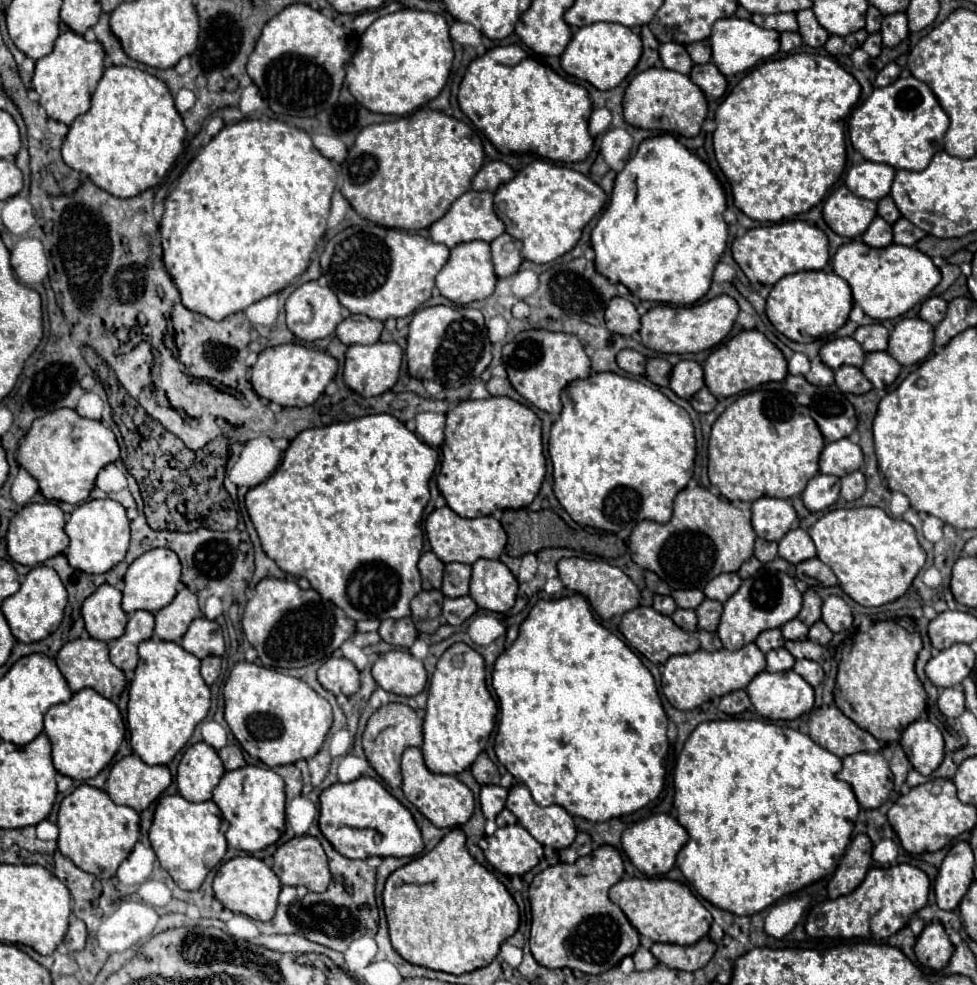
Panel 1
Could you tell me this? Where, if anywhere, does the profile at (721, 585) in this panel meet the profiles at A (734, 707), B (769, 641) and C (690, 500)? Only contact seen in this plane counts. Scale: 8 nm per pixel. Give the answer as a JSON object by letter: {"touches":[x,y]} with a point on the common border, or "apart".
{"A":"apart","B":"apart","C":{"touches":[717,576]}}

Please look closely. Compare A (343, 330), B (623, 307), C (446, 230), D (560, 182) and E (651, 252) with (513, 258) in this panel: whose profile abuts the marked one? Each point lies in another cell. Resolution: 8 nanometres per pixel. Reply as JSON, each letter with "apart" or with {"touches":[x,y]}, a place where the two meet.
{"A":"apart","B":"apart","C":{"touches":[497,237]},"D":{"touches":[517,240]},"E":"apart"}

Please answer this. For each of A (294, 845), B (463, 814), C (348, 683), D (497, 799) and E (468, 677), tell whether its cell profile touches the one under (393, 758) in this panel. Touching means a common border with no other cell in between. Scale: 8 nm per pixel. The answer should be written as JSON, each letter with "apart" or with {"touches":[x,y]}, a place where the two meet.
{"A":"apart","B":{"touches":[400,762]},"C":"apart","D":"apart","E":{"touches":[422,731]}}

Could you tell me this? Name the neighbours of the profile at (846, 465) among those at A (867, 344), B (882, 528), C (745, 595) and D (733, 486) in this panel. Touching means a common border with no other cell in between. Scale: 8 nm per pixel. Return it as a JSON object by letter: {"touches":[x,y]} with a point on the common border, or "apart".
{"A":"apart","B":"apart","C":"apart","D":{"touches":[819,457]}}

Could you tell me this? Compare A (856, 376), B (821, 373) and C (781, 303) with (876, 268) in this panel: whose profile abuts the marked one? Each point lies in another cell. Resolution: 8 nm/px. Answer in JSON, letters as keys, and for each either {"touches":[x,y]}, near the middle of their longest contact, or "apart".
{"A":"apart","B":"apart","C":{"touches":[847,283]}}

